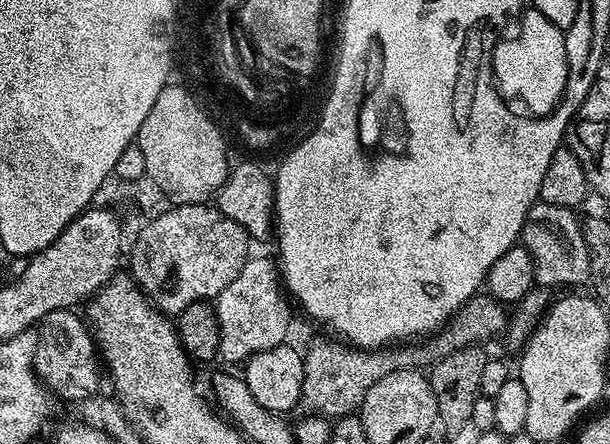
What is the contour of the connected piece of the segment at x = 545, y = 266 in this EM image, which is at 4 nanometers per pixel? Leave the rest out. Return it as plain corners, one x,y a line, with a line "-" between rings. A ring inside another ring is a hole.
537,200
530,208
528,219
524,222
524,233
522,244
530,252
534,264
534,276
541,287
568,286
564,288
580,288
580,286
591,279
590,252
584,239
584,228
582,218
579,218
577,211
573,208
562,208
558,204
546,204

